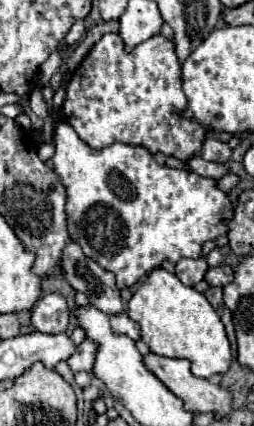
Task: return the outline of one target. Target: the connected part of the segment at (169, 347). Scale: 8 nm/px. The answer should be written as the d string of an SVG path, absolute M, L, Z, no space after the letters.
M156 268L138 286L128 302L128 316L140 324L142 340L154 354L166 358L186 358L192 362L192 374L210 378L224 374L230 366L232 350L224 332L224 324L204 294L184 286L176 274Z

